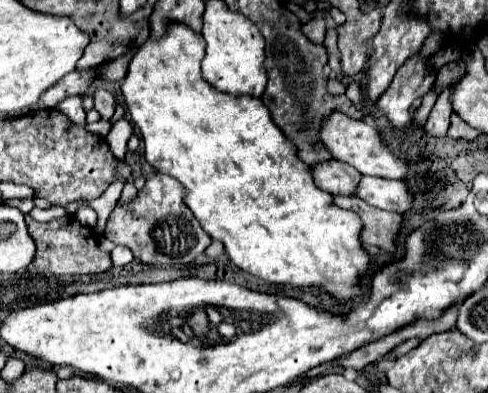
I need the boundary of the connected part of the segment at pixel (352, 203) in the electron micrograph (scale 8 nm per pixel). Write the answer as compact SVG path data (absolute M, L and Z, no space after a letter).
M334 196L334 202L360 216L360 220L364 222L364 232L362 232L364 244L378 246L378 248L392 252L392 254L396 252L396 238L402 228L402 214L374 208L360 198Z

